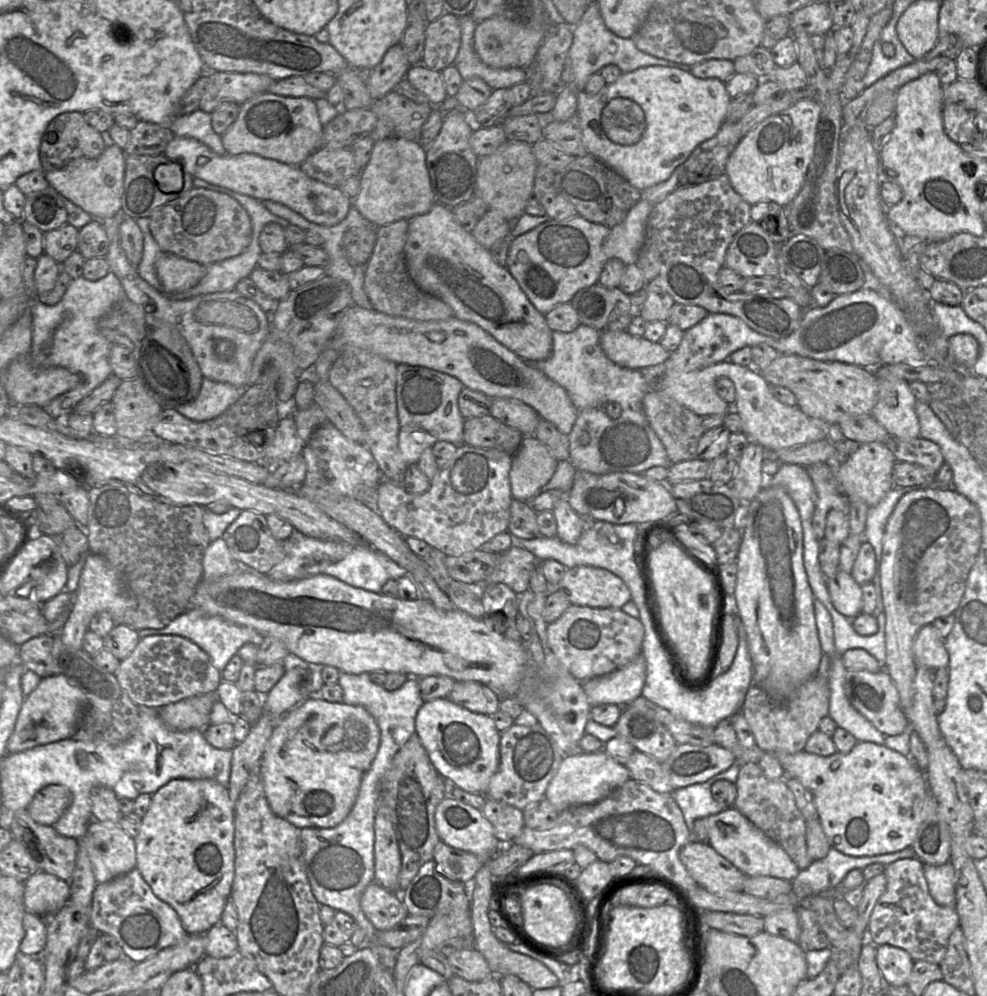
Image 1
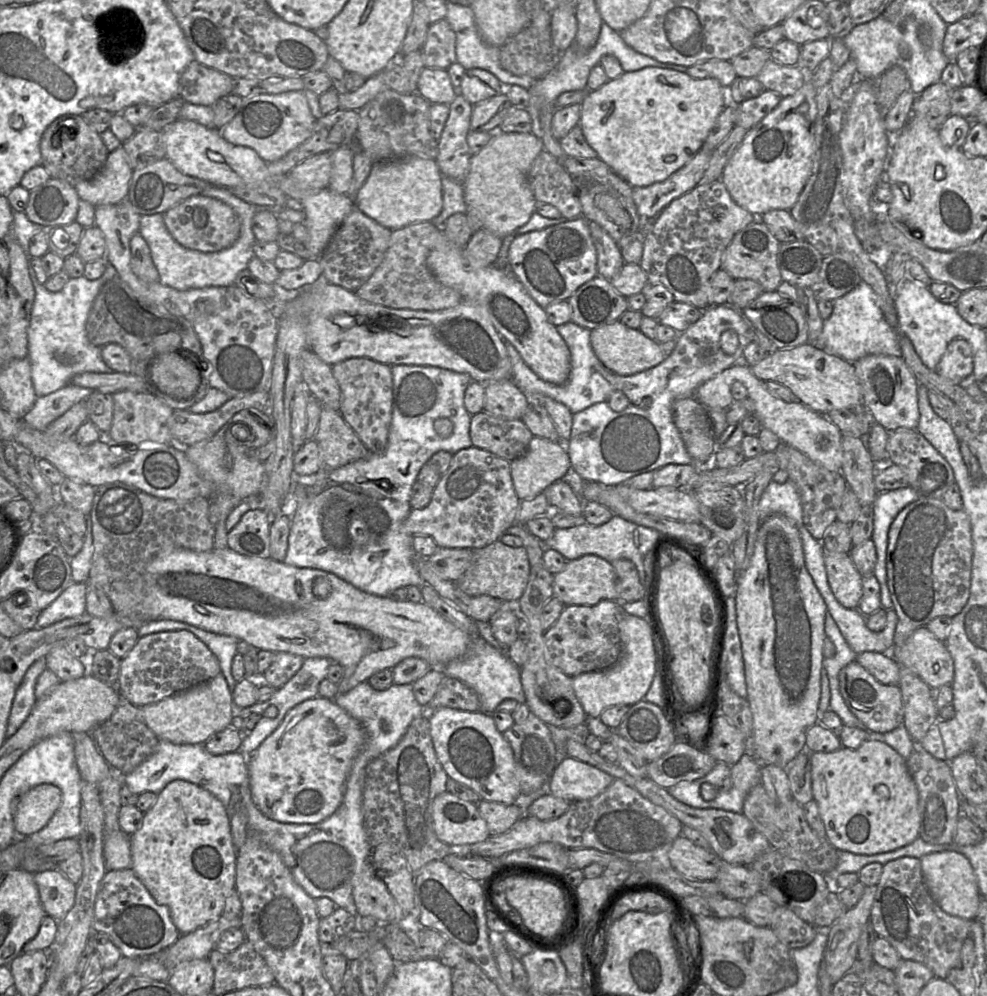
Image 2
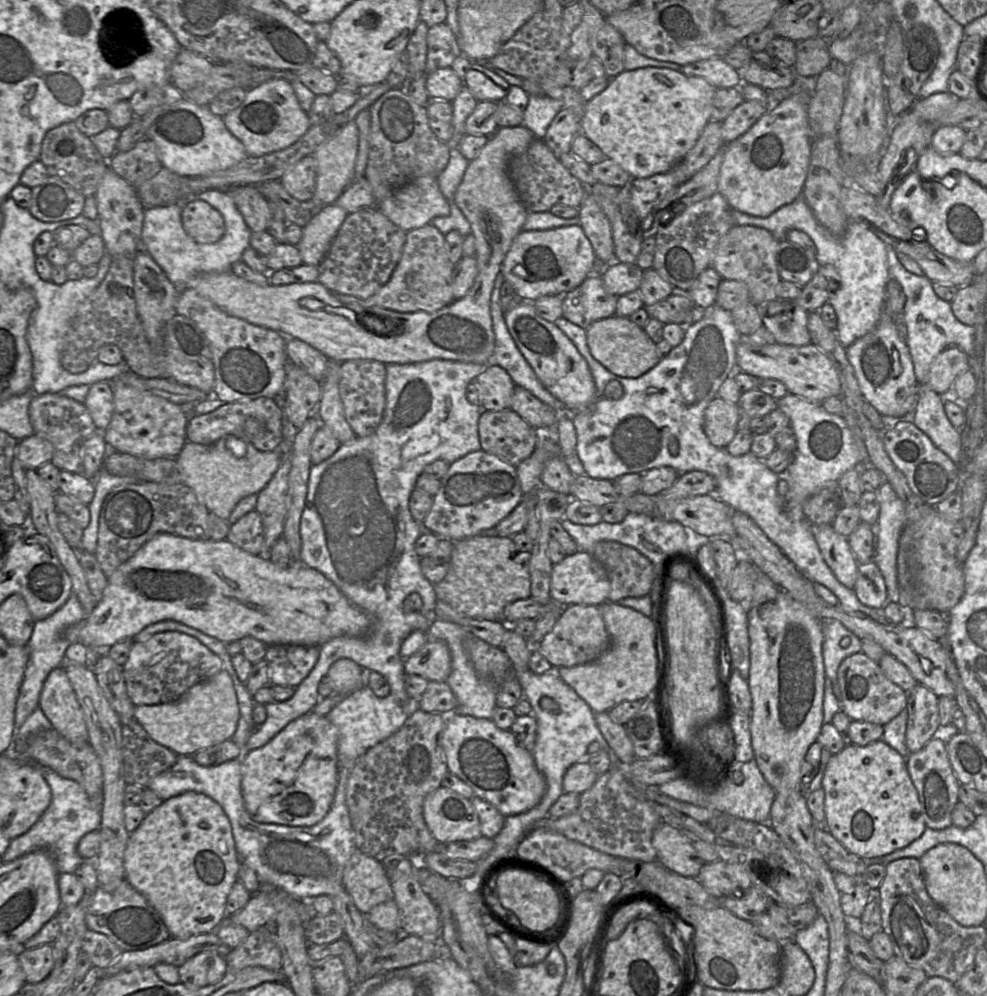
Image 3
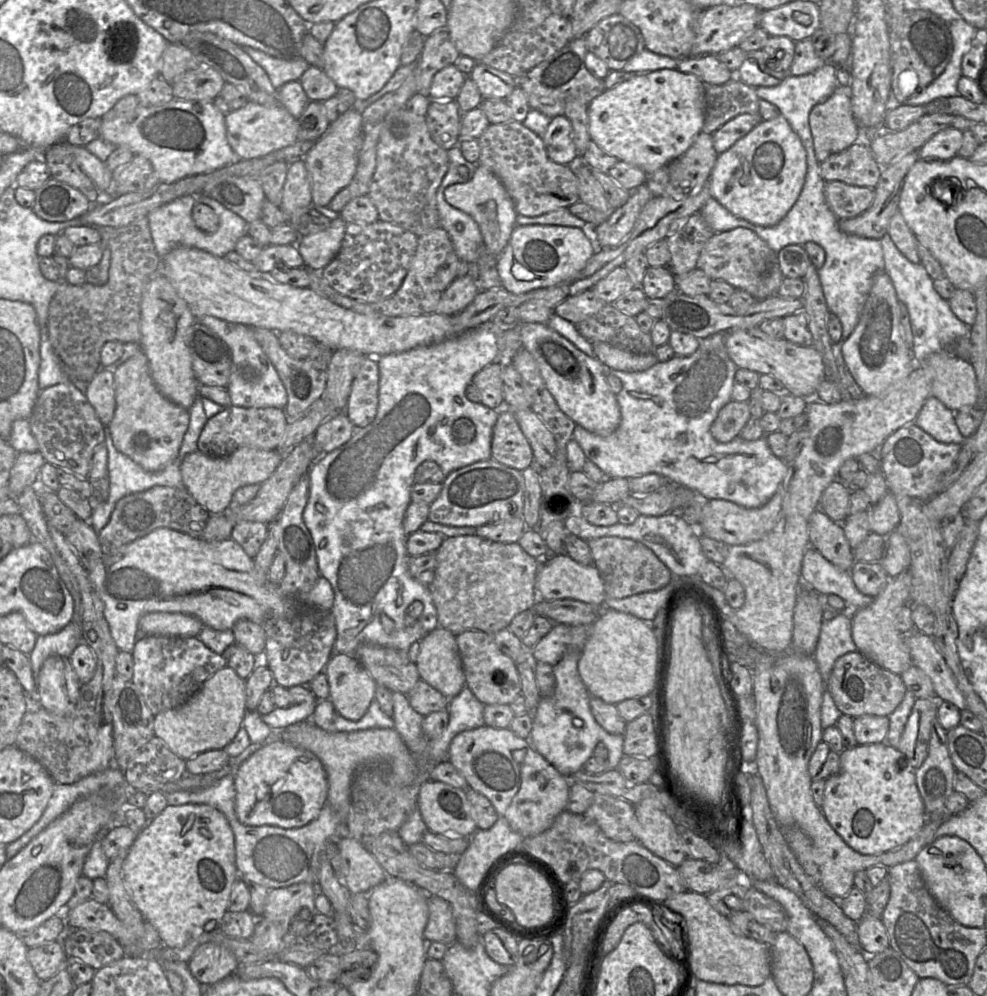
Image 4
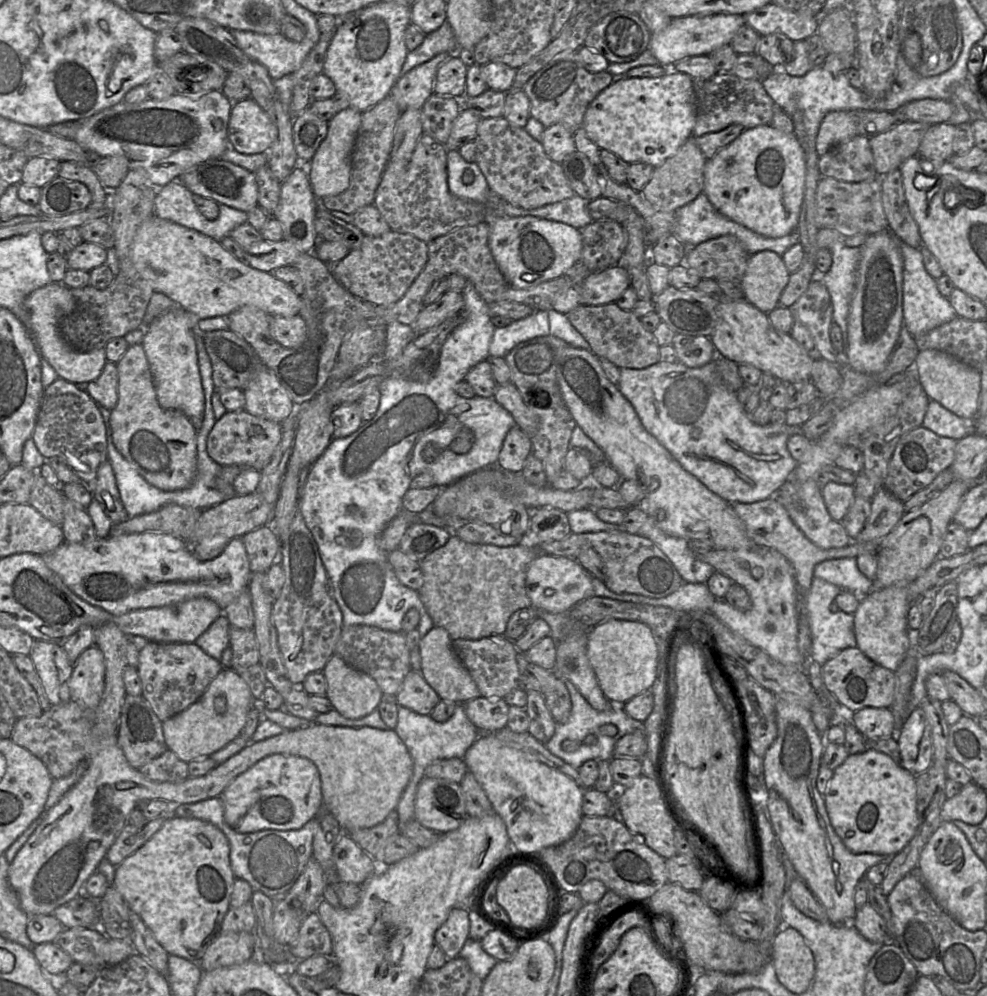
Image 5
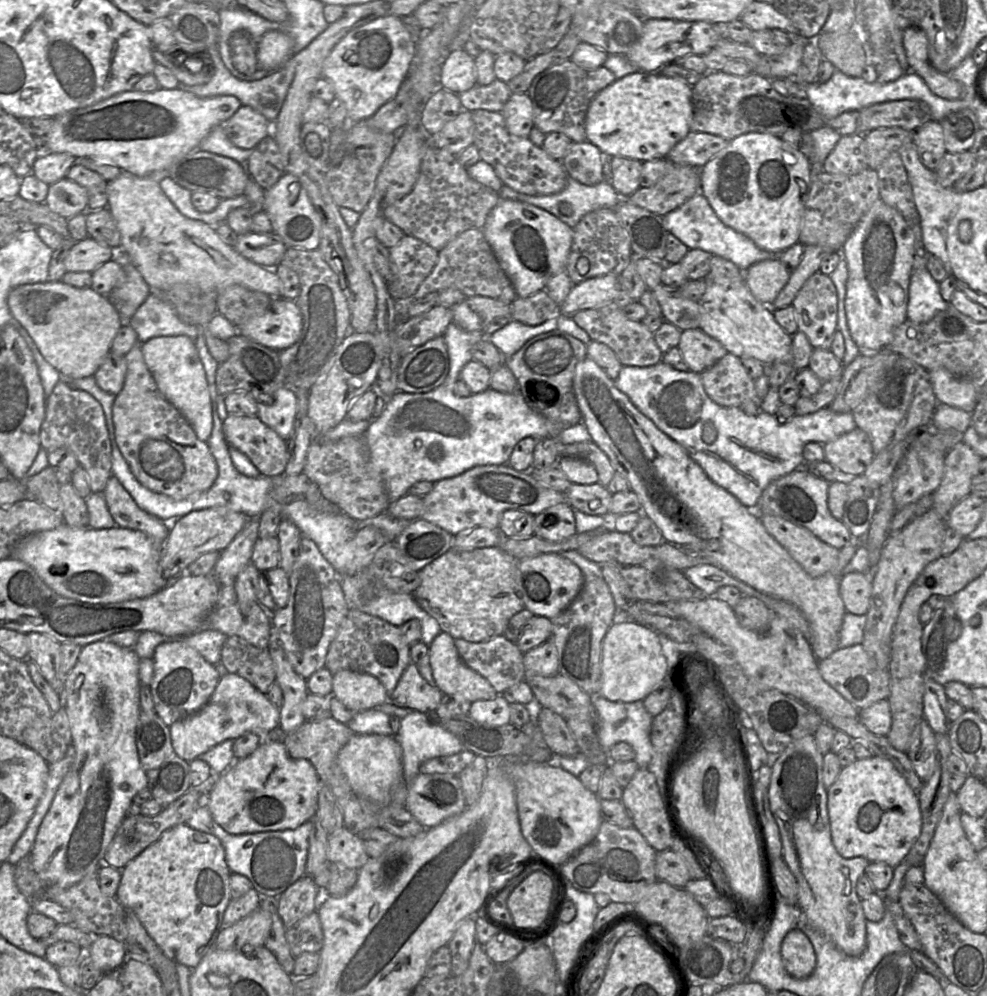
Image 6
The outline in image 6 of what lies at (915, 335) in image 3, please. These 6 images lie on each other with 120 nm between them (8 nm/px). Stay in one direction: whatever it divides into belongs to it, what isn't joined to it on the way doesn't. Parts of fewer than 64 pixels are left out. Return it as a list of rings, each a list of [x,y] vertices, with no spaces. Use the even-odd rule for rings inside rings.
[[[927,268],[913,270],[909,285],[907,317],[914,323],[930,321],[950,305],[940,293],[940,285]]]

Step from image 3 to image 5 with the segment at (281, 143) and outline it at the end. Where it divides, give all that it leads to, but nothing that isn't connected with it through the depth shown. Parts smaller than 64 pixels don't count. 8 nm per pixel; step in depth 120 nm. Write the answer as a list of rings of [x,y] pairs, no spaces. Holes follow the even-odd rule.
[[[251,98],[233,103],[228,122],[229,146],[242,154],[268,152],[276,139],[276,127]]]

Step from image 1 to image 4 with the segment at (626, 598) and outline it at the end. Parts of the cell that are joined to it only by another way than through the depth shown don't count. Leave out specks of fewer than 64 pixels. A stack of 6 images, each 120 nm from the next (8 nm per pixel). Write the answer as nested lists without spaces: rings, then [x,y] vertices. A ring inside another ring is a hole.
[[[567,553],[540,560],[536,590],[540,599],[573,599],[598,606],[603,606],[606,597],[604,582],[596,566],[578,563]]]

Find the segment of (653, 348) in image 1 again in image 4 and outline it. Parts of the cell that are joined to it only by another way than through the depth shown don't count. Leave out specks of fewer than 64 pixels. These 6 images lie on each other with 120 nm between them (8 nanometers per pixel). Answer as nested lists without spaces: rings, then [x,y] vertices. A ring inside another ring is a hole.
[[[604,342],[592,343],[592,347],[594,357],[596,357],[605,368],[613,370],[640,372],[649,369],[658,362],[655,352],[636,354]]]

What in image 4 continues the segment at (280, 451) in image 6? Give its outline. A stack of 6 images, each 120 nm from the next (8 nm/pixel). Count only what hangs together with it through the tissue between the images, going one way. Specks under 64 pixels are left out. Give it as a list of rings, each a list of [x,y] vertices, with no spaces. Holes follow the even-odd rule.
[[[230,405],[208,418],[198,439],[198,450],[211,457],[225,457],[241,447],[274,450],[282,440],[287,426],[283,409],[245,408]]]

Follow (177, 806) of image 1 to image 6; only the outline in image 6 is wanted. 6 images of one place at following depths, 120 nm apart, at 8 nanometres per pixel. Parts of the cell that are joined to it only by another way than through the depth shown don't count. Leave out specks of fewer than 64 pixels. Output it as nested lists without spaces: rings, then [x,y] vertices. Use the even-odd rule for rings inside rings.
[[[183,823],[165,830],[158,840],[121,869],[115,897],[136,916],[146,933],[168,959],[193,969],[214,947],[216,937],[222,929],[223,914],[231,900],[230,875],[220,840],[212,834]]]

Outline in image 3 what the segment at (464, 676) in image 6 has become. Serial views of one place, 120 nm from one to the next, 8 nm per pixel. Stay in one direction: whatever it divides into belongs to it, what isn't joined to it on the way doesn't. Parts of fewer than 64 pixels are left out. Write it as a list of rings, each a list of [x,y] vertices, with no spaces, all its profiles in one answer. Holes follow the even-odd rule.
[[[429,639],[416,653],[404,660],[404,670],[407,675],[446,682],[451,672],[451,654],[447,644]]]

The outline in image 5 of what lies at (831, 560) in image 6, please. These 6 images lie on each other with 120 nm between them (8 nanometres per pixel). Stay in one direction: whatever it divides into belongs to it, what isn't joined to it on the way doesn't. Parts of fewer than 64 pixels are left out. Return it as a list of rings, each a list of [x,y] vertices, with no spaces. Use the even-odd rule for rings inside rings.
[[[771,496],[767,499],[754,503],[731,504],[737,515],[744,522],[746,533],[755,545],[775,549],[783,554],[791,563],[795,570],[795,580],[800,598],[808,592],[814,578],[814,567],[818,563],[834,558],[857,558],[865,552],[875,552],[877,555],[878,543],[851,541],[847,546],[841,548],[823,549],[818,547],[797,527],[776,496]]]

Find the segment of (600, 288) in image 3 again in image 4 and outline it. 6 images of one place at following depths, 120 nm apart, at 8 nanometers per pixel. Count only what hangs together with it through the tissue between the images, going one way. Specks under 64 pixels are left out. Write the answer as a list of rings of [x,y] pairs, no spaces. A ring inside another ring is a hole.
[[[587,289],[557,304],[554,313],[576,325],[596,314],[605,305],[592,289]]]

